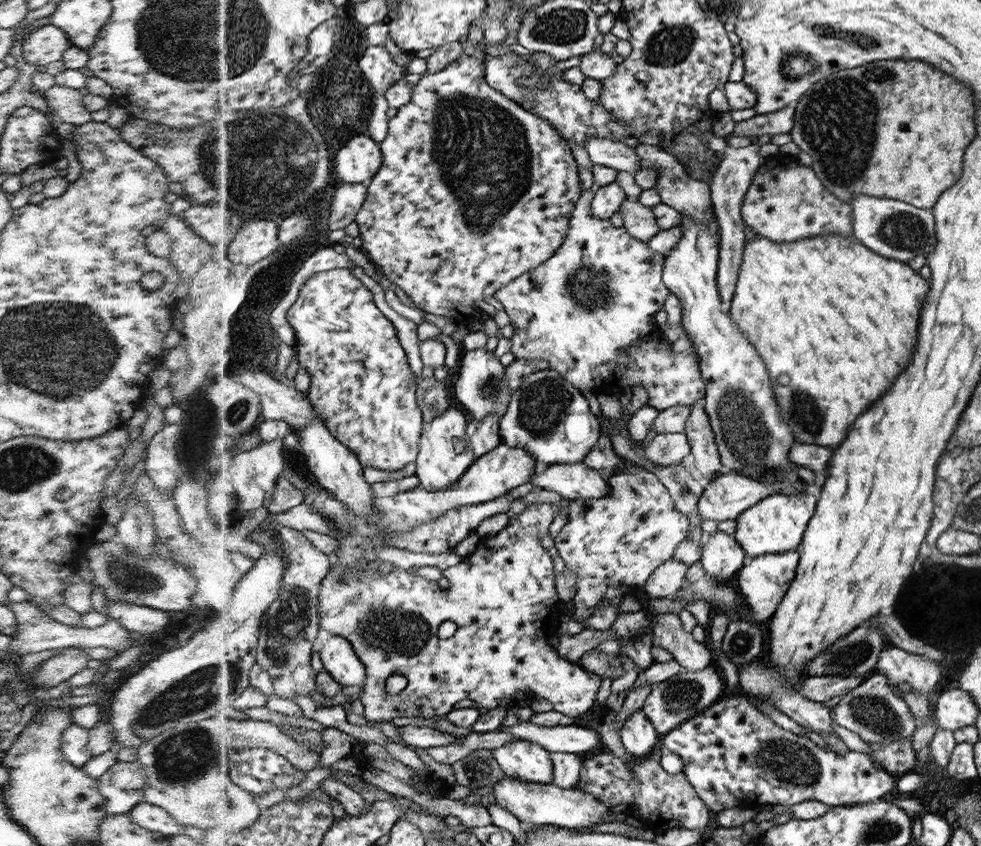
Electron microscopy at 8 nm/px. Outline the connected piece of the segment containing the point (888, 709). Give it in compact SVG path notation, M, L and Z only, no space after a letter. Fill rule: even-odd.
M877 672L869 674L866 682L845 693L842 699L833 706L831 712L833 721L838 726L852 730L854 734L858 733L863 741L869 740L869 742L879 744L909 738L918 727L908 705L895 696L887 678Z

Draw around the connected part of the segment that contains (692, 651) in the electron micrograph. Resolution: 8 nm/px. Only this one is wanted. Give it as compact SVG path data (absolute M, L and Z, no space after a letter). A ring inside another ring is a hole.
M678 614L654 618L647 634L652 637L653 645L670 651L673 659L686 672L704 670L715 663L711 650L696 642L692 632L683 630Z

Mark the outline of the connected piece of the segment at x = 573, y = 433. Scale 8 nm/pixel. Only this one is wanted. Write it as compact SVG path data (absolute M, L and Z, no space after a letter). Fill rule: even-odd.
M548 368L528 375L523 383L513 390L506 412L499 420L499 434L504 444L527 450L541 465L582 463L600 438L597 415L592 411L587 398L582 398L578 388Z

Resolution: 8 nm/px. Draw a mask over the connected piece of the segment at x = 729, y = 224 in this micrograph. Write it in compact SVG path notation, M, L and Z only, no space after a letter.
M770 134L757 137L749 146L733 148L727 144L725 137L702 136L700 141L714 152L722 152L722 162L718 170L713 172L713 179L709 183L712 192L712 205L715 218L719 224L719 263L717 270L717 287L722 302L722 312L728 313L734 298L735 286L743 257L745 247L746 230L745 222L741 217L741 206L744 198L749 192L749 186L754 184L753 176L760 170L766 160L760 155L759 149L762 145L771 141Z

